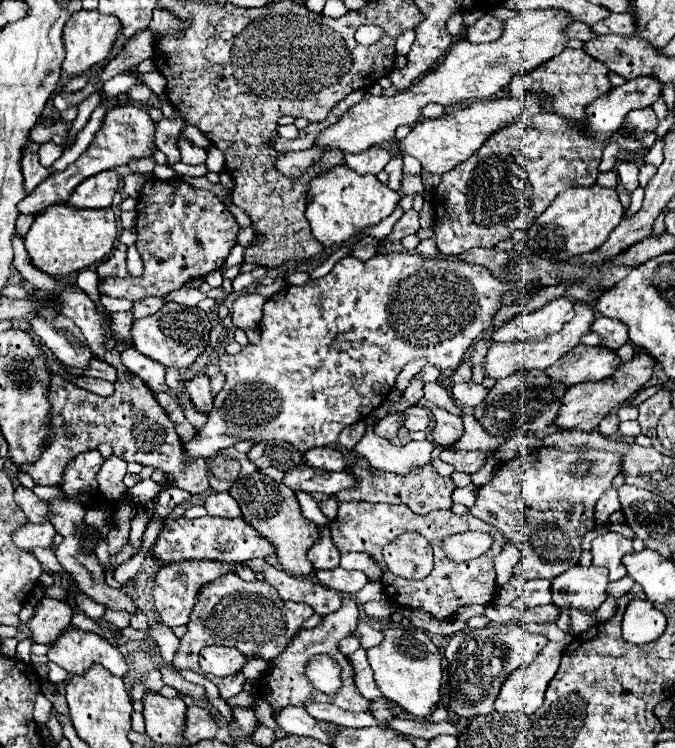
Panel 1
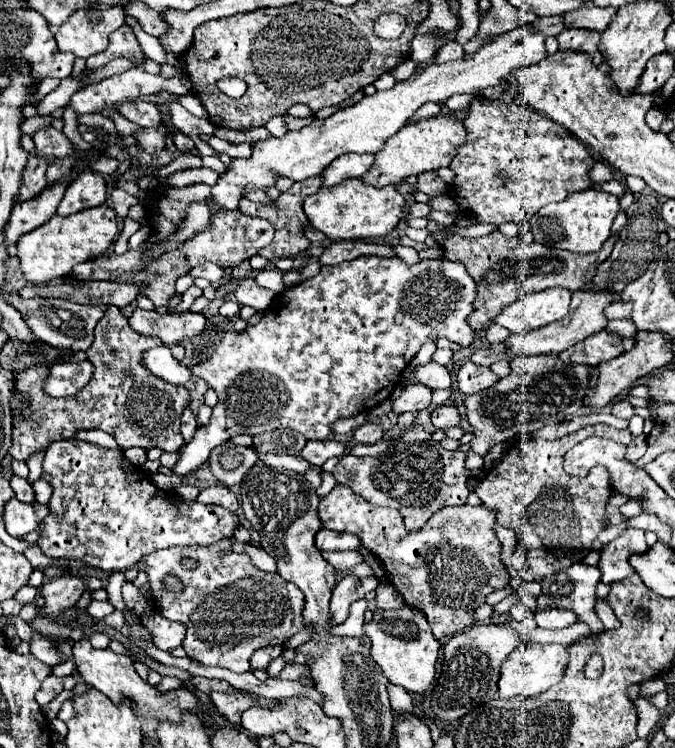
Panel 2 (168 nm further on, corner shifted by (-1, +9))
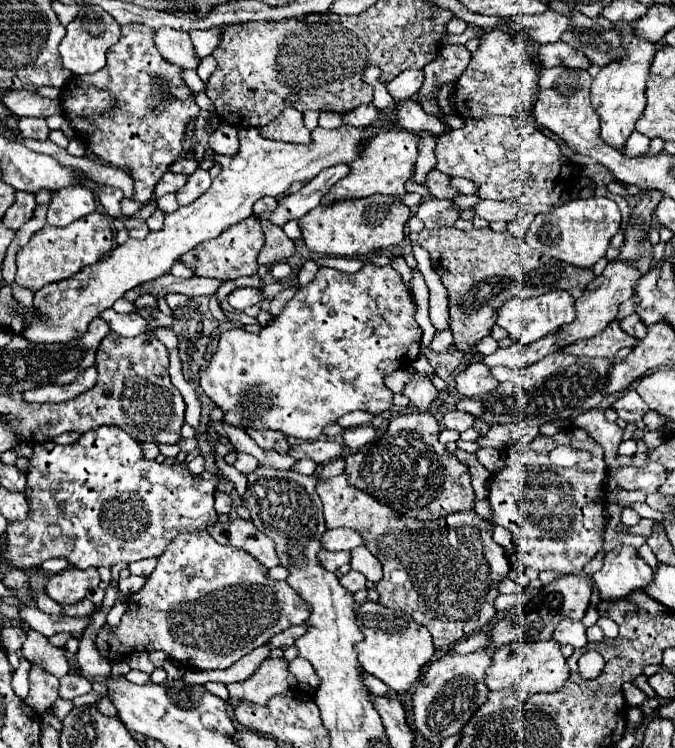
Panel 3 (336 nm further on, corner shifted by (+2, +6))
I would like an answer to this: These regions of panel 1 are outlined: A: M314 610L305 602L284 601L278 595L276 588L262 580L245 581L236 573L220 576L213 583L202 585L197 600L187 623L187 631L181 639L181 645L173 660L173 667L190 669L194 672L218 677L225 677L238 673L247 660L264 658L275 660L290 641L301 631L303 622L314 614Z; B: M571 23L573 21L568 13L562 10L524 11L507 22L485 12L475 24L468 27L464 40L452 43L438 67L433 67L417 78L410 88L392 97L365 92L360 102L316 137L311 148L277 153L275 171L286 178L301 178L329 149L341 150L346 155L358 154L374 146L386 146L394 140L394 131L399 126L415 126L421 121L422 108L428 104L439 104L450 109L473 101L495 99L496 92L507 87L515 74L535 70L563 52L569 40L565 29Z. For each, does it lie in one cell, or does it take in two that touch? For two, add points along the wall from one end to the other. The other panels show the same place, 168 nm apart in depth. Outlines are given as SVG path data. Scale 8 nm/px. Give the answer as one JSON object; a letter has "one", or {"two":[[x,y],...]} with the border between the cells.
{"A":{"two":[[248,659],[236,647],[216,644],[207,645],[198,654],[199,666],[203,673]]},"B":{"two":[[505,22],[503,32],[492,41],[474,43],[465,39]]}}

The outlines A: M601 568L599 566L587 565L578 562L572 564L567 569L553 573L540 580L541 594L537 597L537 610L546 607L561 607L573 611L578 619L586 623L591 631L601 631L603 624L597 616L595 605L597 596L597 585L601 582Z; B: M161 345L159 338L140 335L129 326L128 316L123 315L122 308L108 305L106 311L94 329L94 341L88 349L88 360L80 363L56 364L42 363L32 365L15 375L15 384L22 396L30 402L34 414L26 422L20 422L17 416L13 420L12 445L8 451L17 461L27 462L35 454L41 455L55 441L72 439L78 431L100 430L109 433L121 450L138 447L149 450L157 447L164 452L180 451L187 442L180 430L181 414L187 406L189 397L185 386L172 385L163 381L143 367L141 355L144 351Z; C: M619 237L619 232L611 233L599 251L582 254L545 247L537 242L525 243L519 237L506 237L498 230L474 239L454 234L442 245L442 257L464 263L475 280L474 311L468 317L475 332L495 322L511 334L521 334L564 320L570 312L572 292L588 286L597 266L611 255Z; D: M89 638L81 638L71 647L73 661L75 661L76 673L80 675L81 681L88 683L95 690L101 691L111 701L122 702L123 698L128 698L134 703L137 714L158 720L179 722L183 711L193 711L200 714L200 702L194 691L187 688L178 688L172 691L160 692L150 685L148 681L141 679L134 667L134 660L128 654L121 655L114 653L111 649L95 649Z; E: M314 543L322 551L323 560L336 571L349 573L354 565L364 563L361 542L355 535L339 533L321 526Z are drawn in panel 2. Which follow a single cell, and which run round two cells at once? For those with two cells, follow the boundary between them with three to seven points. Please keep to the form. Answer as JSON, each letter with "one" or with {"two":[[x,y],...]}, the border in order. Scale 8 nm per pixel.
{"A":"one","B":{"two":[[87,360],[93,366],[89,380],[68,396],[52,396],[43,389],[51,365]]},"C":{"two":[[572,291],[550,286],[525,293],[507,304],[494,321]]},"D":"one","E":{"two":[[360,550],[350,549],[322,552]]}}

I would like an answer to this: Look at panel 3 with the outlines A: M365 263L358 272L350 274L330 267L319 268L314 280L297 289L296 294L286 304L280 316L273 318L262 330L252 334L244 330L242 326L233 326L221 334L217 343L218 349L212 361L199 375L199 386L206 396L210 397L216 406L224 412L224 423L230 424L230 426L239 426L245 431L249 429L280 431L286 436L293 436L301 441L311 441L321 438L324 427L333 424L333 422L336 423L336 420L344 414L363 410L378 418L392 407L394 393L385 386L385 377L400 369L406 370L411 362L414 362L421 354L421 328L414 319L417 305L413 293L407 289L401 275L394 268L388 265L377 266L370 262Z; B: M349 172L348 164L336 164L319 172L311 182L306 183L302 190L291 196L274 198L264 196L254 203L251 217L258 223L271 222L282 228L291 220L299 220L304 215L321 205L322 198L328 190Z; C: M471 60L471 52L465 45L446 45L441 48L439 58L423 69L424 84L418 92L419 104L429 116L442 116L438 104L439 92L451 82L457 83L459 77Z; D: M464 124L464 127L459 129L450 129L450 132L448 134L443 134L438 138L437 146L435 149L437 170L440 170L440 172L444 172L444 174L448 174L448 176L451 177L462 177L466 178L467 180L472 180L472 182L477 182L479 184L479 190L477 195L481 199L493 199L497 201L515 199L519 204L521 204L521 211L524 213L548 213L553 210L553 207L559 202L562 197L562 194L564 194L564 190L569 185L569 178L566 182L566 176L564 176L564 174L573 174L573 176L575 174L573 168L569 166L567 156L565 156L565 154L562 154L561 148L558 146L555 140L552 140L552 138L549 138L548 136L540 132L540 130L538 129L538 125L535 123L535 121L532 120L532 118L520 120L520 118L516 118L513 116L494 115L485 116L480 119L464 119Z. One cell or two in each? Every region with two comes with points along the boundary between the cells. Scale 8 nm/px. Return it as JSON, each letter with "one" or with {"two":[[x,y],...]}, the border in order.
{"A":"one","B":{"two":[[278,199],[273,209],[253,213]]},"C":"one","D":"one"}

